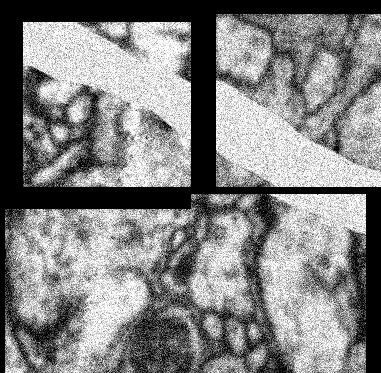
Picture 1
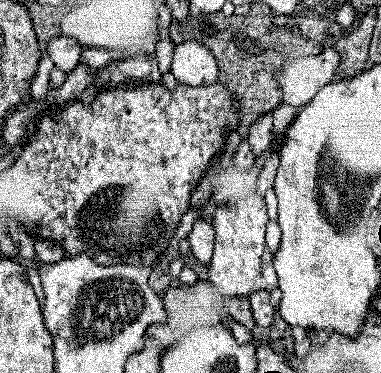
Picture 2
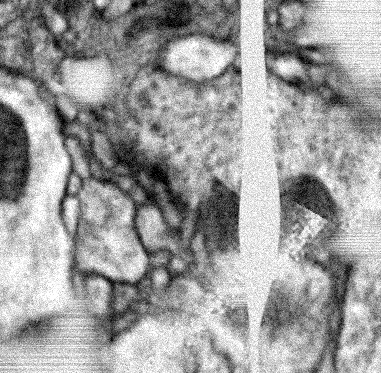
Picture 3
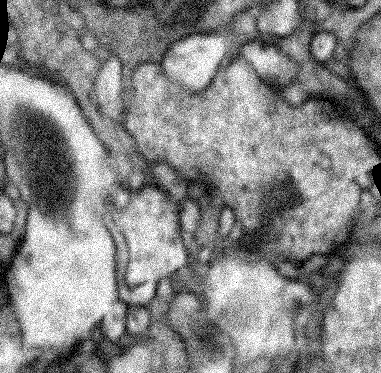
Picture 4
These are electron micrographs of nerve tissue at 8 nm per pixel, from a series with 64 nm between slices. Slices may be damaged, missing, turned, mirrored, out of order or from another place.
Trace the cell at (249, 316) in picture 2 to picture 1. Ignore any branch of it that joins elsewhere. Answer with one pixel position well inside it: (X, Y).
(213, 328)

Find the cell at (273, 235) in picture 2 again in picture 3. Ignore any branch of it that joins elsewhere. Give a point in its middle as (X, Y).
(70, 208)

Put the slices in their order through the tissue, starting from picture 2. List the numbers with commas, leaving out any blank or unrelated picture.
2, 3, 4, 1

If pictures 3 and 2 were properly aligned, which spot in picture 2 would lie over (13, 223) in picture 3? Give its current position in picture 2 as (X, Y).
(329, 258)

